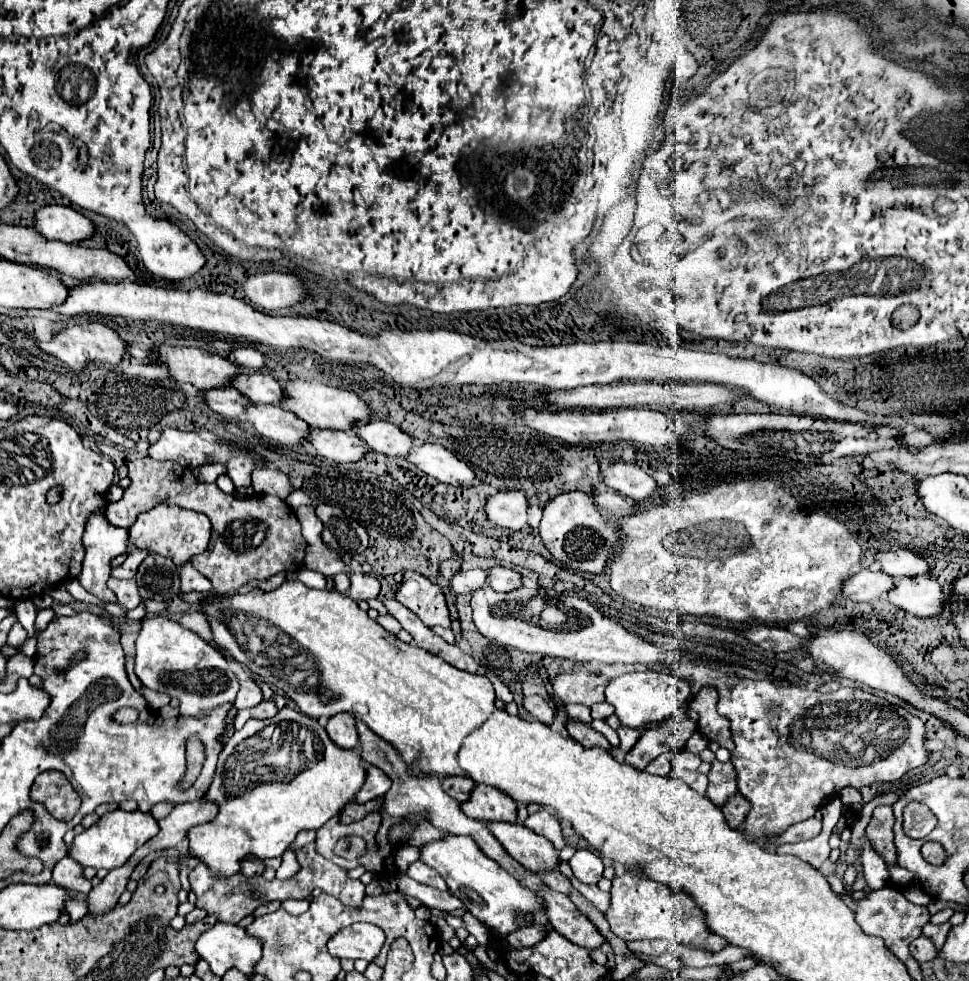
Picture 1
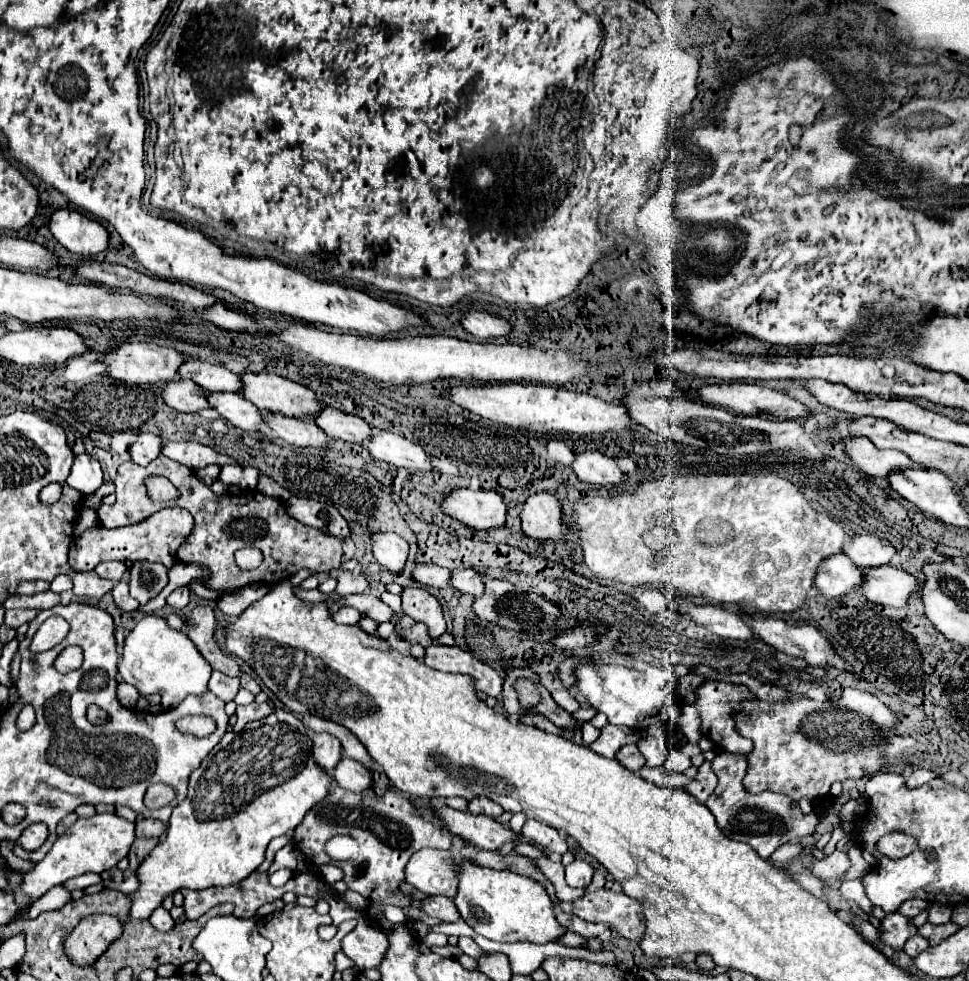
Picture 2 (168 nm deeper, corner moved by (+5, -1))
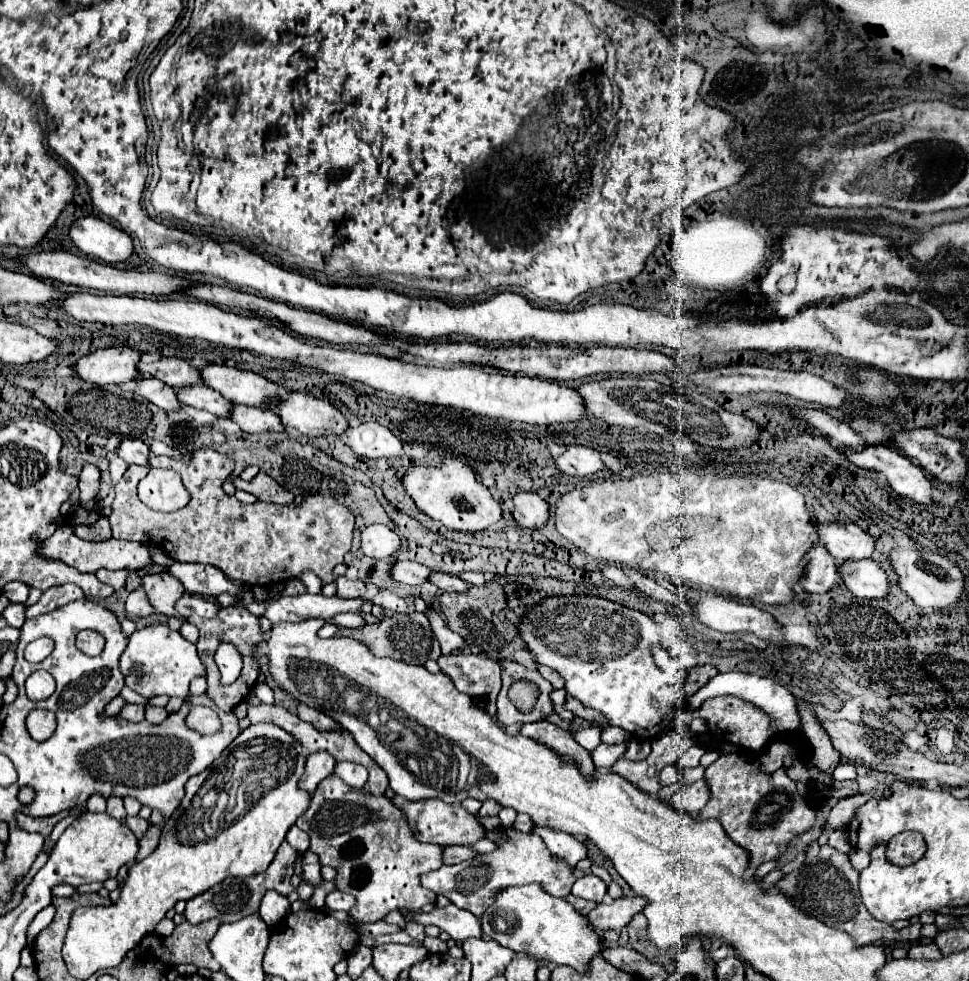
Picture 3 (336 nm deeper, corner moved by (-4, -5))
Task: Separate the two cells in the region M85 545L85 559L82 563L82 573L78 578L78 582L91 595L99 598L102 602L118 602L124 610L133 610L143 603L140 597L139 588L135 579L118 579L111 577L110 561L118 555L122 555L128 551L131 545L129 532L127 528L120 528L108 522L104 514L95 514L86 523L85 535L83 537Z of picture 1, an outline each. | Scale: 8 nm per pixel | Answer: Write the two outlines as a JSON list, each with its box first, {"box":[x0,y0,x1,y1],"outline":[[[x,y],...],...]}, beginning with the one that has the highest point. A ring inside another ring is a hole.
[{"box":[77,513,131,602],"outline":[[[98,513],[90,517],[89,523],[86,523],[83,543],[85,545],[85,559],[82,563],[82,573],[80,577],[77,577],[78,582],[100,601],[116,602],[116,594],[107,586],[108,579],[111,577],[110,561],[128,551],[131,545],[128,529],[110,524],[104,514]]]},{"box":[107,577,143,610],"outline":[[[110,577],[107,582],[108,588],[117,596],[117,602],[124,610],[133,610],[143,603],[143,598],[140,597],[139,588],[135,579],[118,579]]]}]

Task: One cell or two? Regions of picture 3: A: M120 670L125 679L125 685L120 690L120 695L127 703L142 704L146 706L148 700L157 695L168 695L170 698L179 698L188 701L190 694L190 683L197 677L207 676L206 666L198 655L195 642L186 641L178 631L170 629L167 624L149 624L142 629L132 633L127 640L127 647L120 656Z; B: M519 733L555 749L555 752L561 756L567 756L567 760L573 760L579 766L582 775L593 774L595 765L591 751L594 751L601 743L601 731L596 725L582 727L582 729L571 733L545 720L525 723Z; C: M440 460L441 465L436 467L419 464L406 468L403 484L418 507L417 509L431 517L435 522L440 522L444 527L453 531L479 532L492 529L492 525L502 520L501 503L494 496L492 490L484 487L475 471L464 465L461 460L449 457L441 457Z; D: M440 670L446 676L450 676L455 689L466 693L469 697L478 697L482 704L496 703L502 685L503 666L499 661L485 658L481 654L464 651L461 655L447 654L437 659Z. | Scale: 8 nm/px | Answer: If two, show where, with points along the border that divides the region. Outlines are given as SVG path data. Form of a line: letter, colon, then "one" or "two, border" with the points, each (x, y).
A: two, border (125, 685), (137, 692), (148, 699)
B: two, border (573, 733), (573, 738), (590, 752)
C: one
D: one

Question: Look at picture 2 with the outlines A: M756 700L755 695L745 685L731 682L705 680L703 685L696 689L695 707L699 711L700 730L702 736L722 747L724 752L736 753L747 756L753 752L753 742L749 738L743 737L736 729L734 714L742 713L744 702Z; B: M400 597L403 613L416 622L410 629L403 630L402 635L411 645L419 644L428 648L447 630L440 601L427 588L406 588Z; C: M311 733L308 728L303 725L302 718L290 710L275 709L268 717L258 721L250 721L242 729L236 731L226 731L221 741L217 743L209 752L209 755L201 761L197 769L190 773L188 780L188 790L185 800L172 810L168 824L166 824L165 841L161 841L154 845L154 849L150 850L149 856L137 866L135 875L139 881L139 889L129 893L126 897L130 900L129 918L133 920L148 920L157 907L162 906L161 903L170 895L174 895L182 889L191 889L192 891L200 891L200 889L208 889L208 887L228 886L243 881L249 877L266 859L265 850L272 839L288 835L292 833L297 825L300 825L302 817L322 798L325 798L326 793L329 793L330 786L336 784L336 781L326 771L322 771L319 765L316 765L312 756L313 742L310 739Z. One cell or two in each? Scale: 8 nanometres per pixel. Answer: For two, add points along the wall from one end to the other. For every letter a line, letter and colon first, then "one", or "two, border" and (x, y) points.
A: one
B: two, border (416, 622), (419, 621), (425, 625), (427, 634), (433, 640)
C: one

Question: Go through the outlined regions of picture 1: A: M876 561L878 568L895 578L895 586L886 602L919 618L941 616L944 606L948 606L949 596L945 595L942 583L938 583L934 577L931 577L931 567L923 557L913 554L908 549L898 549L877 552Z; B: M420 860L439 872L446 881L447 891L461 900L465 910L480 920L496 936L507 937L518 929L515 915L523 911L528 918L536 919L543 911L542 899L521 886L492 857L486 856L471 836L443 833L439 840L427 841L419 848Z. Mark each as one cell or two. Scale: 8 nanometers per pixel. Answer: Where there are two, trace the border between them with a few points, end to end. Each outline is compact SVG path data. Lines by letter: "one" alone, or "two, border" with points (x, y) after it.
A: two, border (930, 575), (904, 576), (895, 579)
B: one

